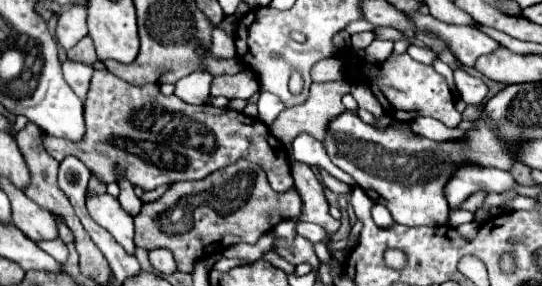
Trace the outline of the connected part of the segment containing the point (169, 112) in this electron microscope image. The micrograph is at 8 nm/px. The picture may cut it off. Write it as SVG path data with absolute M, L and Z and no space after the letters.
M94 71L88 99L84 105L84 119L86 119L86 135L80 143L46 135L44 147L56 161L62 161L66 155L80 157L88 165L88 169L106 183L114 181L114 165L120 165L124 169L124 175L130 179L132 185L140 185L144 191L148 191L166 183L202 179L212 171L218 171L236 163L238 159L250 159L252 163L264 169L274 191L286 191L294 185L288 153L284 145L272 137L272 147L270 147L268 127L260 119L252 119L230 107L212 107L210 103L200 107L188 105L176 95L164 97L158 91L158 85L148 83L148 85L136 87L118 79L110 71Z

